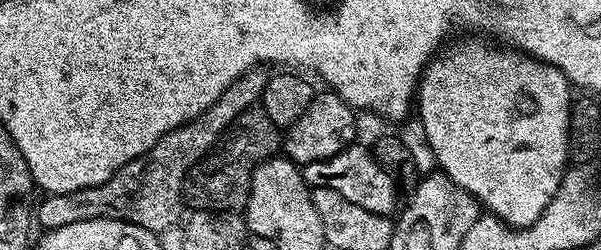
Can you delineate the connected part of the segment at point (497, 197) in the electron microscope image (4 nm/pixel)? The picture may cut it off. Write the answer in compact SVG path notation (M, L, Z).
M482 42L447 45L431 58L416 91L416 114L418 110L422 117L422 130L438 161L437 169L485 209L487 206L493 217L511 228L525 228L548 208L568 169L572 87L570 81L547 62L539 62L529 54L502 44L493 45L485 46Z

